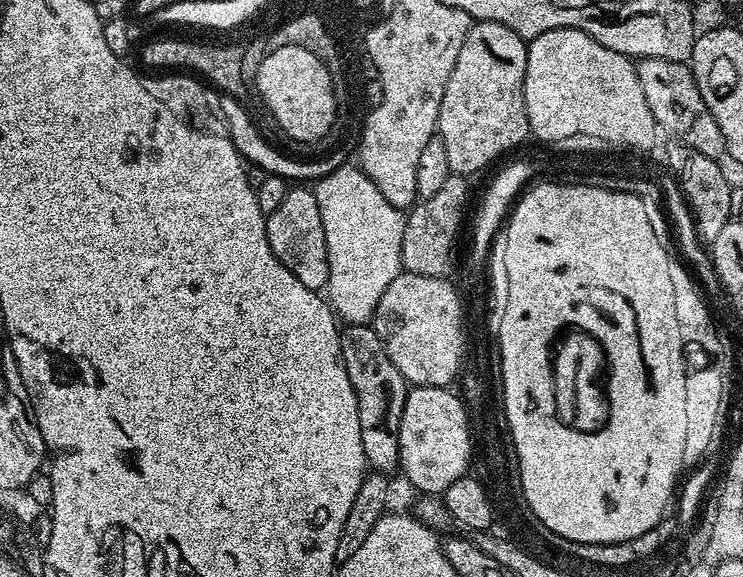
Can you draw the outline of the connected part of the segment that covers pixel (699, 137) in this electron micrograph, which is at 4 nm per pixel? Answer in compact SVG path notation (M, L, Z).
M646 58L636 64L636 73L642 82L642 94L646 94L646 106L650 106L650 114L654 114L663 131L665 128L679 143L698 150L698 154L706 154L711 160L718 160L725 153L722 130L718 130L718 122L714 122L714 114L710 114L687 63Z

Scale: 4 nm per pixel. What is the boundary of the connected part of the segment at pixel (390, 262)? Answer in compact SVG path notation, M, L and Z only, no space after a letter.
M349 162L333 173L315 181L314 191L318 198L318 214L322 214L322 230L326 234L326 254L330 262L326 299L332 311L345 325L366 324L376 315L376 307L386 294L386 286L400 275L402 265L402 234L405 213L395 208L389 200L370 182L370 178L355 163Z

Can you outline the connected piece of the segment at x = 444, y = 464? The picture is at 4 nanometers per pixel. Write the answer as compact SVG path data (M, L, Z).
M412 386L408 389L406 406L402 410L402 422L398 430L400 447L399 471L420 491L420 494L442 494L450 482L458 482L469 471L474 460L474 432L470 427L470 412L452 393L451 387L435 388L434 386Z

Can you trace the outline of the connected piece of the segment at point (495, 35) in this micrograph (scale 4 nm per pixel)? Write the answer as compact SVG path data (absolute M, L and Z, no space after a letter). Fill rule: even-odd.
M477 20L466 34L466 42L458 50L458 62L450 70L450 82L446 82L436 123L438 139L446 146L453 174L471 177L471 172L482 171L503 152L529 139L524 101L527 57L526 41L514 34L510 26L502 26L502 22Z

